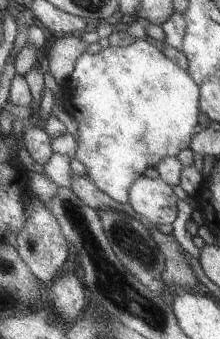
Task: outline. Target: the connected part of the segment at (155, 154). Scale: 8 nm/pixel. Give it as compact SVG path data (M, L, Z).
M135 40L130 45L116 47L102 44L83 53L75 63L68 81L64 82L68 103L64 106L77 121L80 136L76 137L79 148L74 158L82 162L88 176L107 196L116 203L130 202L131 186L149 168L155 168L167 155L178 155L189 148L192 138L199 131L200 90L188 70L182 70L172 59L163 54L154 41Z

